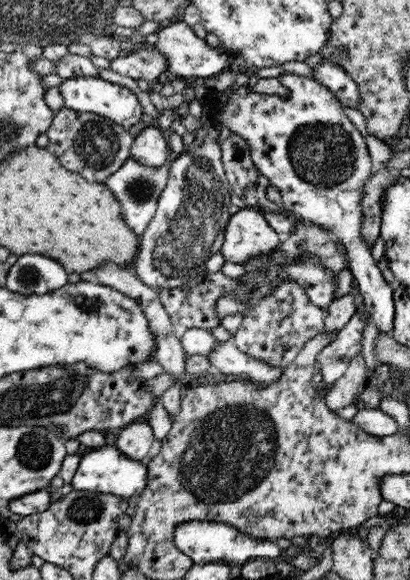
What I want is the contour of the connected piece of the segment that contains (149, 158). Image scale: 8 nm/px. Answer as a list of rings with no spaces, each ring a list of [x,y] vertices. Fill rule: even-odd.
[[[149,124],[134,138],[130,151],[133,160],[145,166],[163,166],[169,158],[169,145],[163,133]]]

